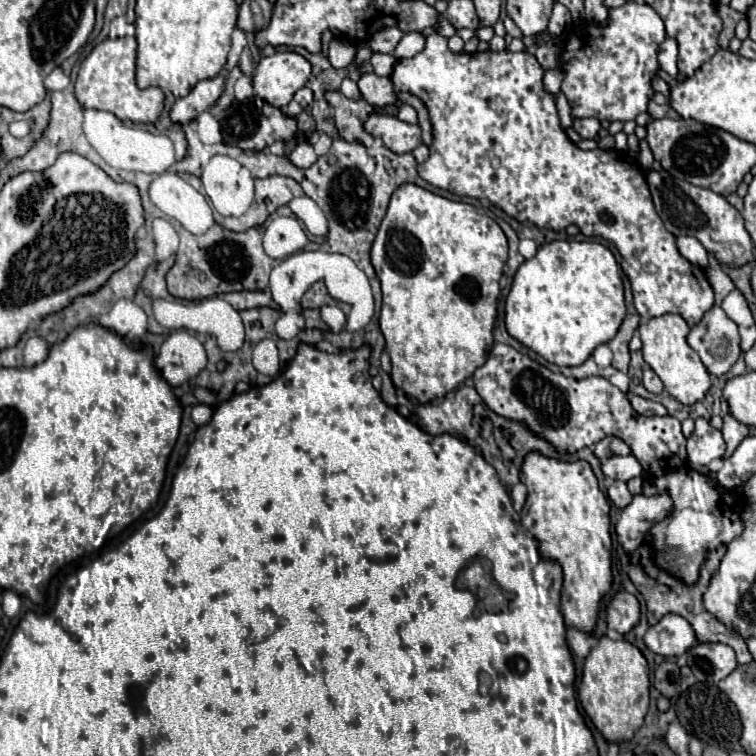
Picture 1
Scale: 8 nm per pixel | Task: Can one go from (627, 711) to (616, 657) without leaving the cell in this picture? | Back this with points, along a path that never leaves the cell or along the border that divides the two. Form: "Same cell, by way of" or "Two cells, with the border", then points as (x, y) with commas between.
Same cell, by way of (611, 695)

